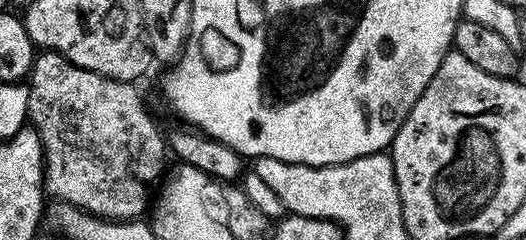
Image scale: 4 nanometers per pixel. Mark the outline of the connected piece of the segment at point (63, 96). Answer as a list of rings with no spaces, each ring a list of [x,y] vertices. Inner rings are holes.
[[[41,51],[34,58],[33,68],[27,76],[27,86],[28,122],[39,133],[45,150],[43,186],[46,196],[50,200],[57,199],[53,201],[58,204],[78,207],[86,215],[95,215],[98,219],[140,220],[150,210],[155,184],[162,178],[165,155],[167,159],[167,139],[163,131],[161,135],[156,121],[149,116],[136,86],[83,69],[54,51]]]

